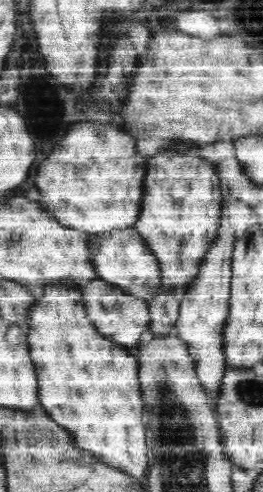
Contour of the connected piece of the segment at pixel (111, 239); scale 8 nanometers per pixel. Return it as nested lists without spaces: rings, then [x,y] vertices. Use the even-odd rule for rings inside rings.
[[[135,227],[115,229],[103,234],[103,237],[92,234],[91,240],[95,251],[94,266],[99,280],[115,284],[124,294],[148,301],[162,292],[159,262]]]

